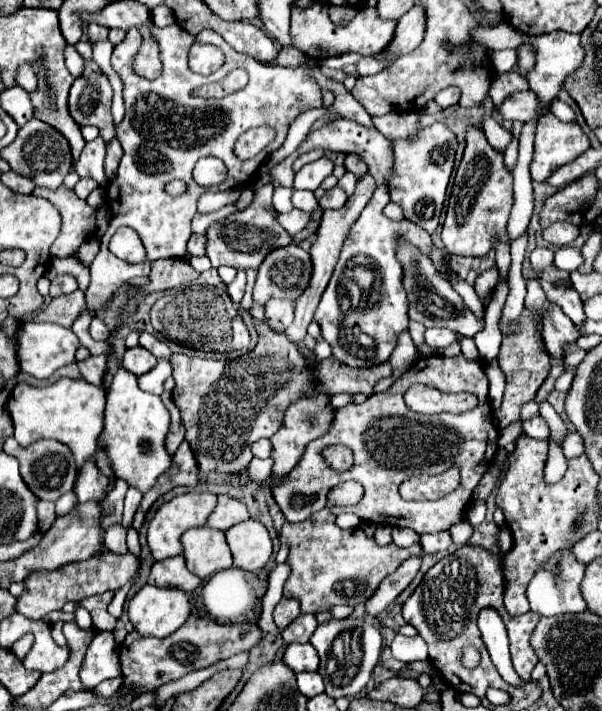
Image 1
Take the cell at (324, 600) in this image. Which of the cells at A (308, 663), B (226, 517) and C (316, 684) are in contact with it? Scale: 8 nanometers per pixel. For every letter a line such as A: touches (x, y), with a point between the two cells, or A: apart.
A: apart
B: apart
C: apart

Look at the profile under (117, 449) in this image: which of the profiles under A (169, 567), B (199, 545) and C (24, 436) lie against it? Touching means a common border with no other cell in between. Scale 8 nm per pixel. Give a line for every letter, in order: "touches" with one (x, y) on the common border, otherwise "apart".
A: apart
B: apart
C: touches (103, 419)

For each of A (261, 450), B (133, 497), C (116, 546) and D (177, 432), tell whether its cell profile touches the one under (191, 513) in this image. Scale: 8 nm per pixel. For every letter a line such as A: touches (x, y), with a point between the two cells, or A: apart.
A: apart
B: apart
C: apart
D: apart

